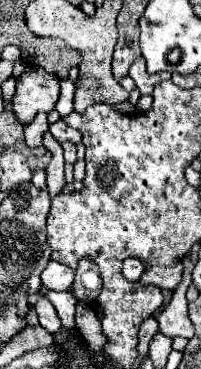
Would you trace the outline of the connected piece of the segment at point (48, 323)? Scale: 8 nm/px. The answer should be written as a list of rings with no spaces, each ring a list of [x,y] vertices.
[[[41,299],[37,305],[35,305],[35,311],[39,315],[39,323],[43,329],[47,329],[51,335],[59,333],[62,328],[61,321],[58,317],[55,307],[51,305],[49,299]]]

